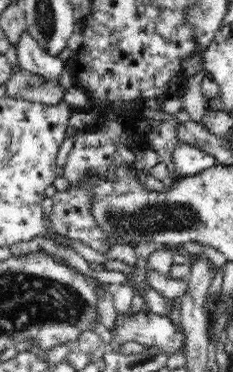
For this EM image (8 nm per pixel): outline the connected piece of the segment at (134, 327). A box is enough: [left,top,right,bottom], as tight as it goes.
[111,306,185,356]

